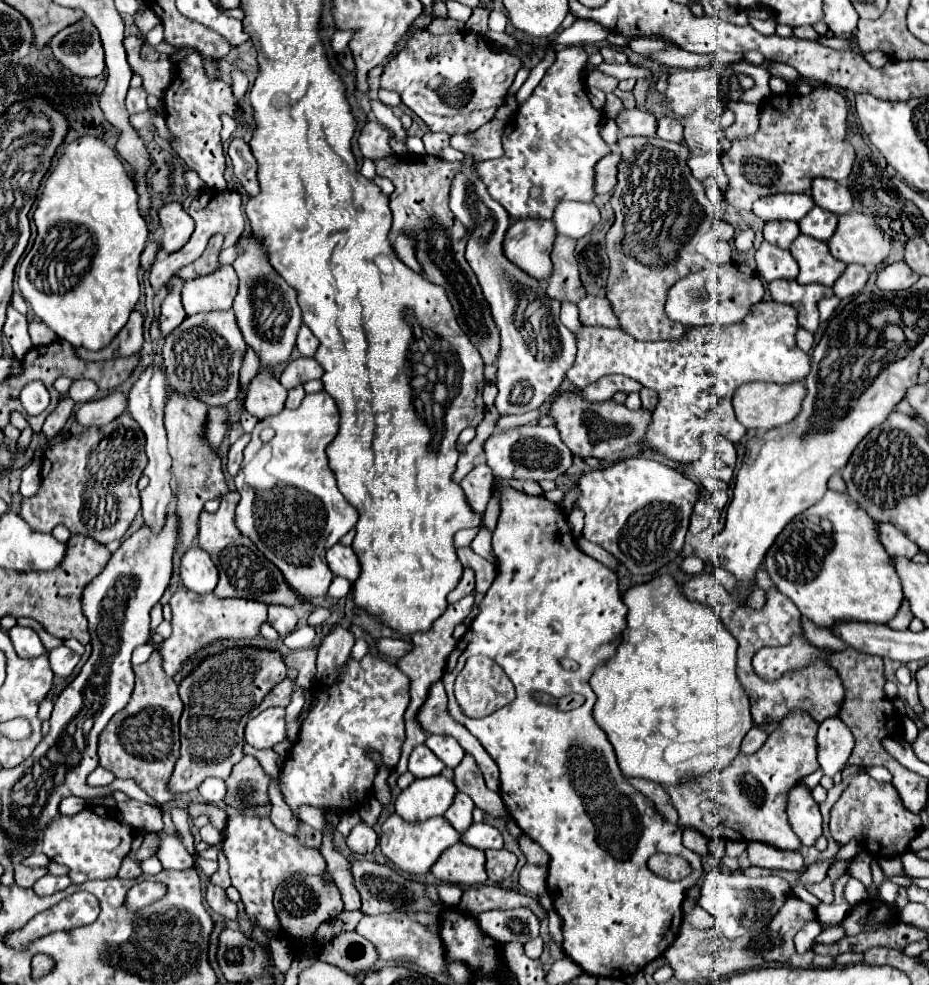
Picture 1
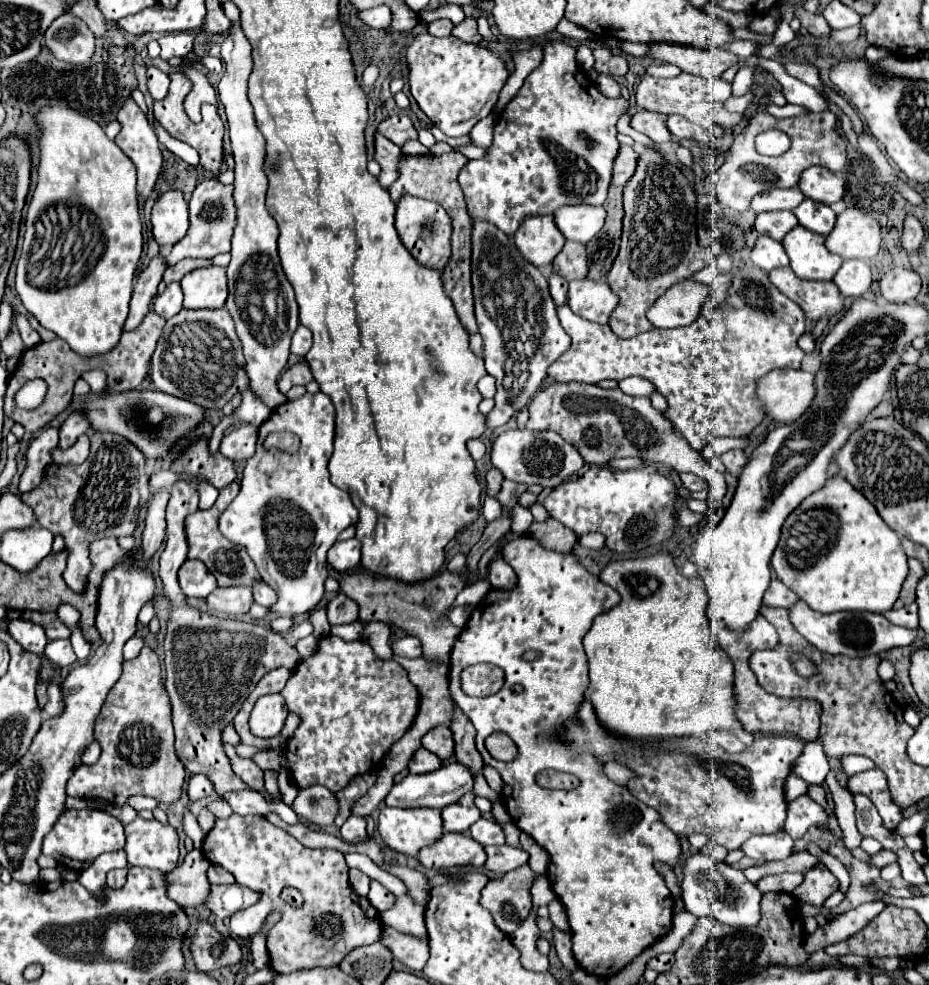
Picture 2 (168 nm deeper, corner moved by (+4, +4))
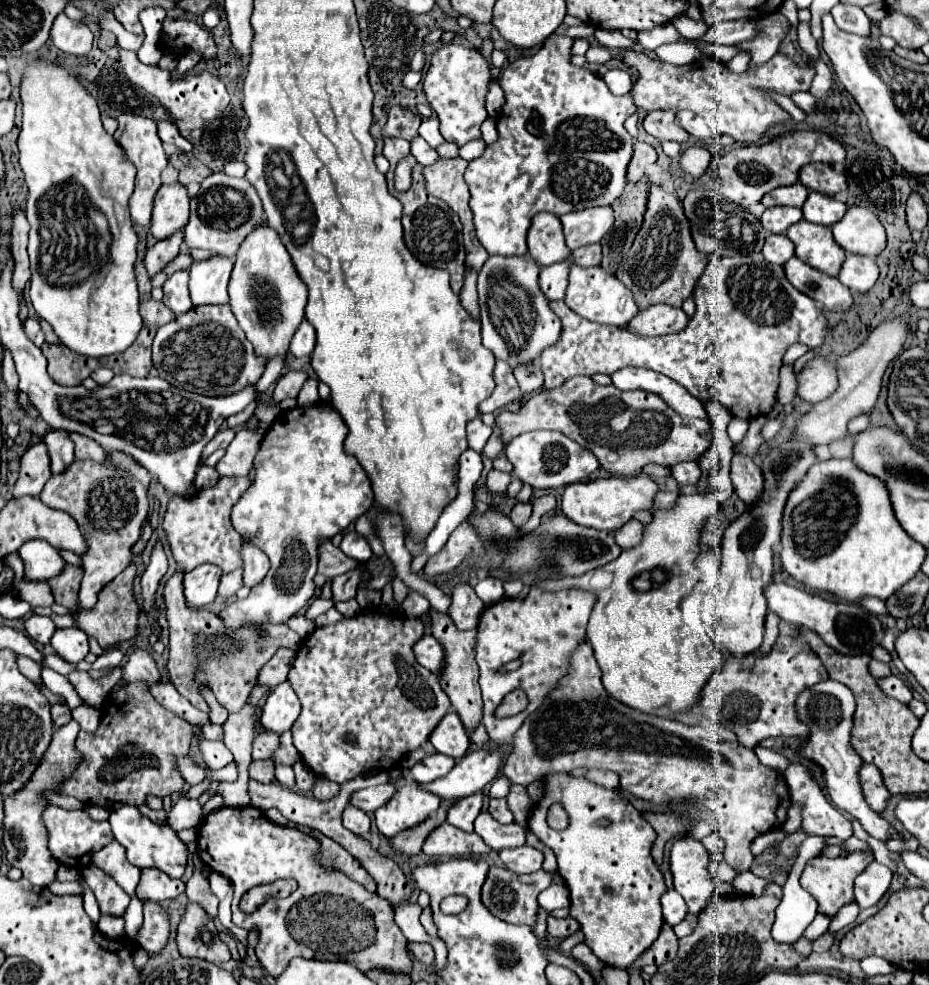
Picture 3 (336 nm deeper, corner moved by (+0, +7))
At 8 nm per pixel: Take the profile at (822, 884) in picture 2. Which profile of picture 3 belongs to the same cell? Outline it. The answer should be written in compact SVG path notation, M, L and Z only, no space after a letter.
M851 852L851 854L839 856L839 858L827 858L827 856L811 858L805 864L805 870L801 874L801 886L817 900L817 904L819 904L817 912L833 918L845 904L851 904L855 900L853 898L853 882L873 860L875 858L871 852Z

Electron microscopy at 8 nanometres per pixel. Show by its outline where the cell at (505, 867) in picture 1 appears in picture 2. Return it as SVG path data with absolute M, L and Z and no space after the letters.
M509 845L485 847L485 853L487 853L485 871L489 875L495 875L495 877L503 877L503 873L509 873L511 869L517 869L519 865L523 865L529 859L529 855L523 849L509 847Z

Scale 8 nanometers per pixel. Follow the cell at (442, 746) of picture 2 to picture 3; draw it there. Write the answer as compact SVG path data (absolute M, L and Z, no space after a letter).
M449 712L439 726L431 734L431 744L435 746L437 752L447 754L451 758L461 758L469 750L469 734L457 716L457 712Z

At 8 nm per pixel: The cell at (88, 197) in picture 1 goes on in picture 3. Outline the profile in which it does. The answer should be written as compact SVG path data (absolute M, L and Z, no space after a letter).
M33 60L21 78L19 84L19 96L21 96L21 104L23 104L23 126L17 138L17 146L19 146L19 164L21 170L25 174L25 182L29 188L29 198L27 198L27 206L25 206L25 214L27 220L31 224L31 232L29 232L29 258L31 258L31 286L29 286L29 296L33 302L35 312L39 314L39 318L47 320L55 334L61 338L63 344L67 344L67 348L83 354L83 356L111 356L111 354L119 354L125 352L135 338L141 332L143 320L139 316L139 292L137 292L137 280L133 274L133 262L137 258L137 234L131 226L131 218L127 214L127 202L131 198L131 190L135 184L135 166L129 166L129 162L123 158L123 150L119 150L117 142L113 142L113 136L105 132L101 118L99 118L99 108L97 108L97 100L89 94L89 90L79 82L79 78L71 72L67 72L65 68L59 68L57 64L53 64L51 60Z

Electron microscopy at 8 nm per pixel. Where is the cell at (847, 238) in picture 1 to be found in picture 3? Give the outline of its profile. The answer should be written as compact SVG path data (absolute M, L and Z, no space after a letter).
M851 206L833 226L835 242L851 254L877 256L885 248L885 228L869 208Z

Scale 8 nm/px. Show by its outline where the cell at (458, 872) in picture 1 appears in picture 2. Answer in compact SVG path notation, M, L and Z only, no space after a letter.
M445 833L435 845L419 853L419 861L427 869L481 867L485 863L485 851L467 833Z

